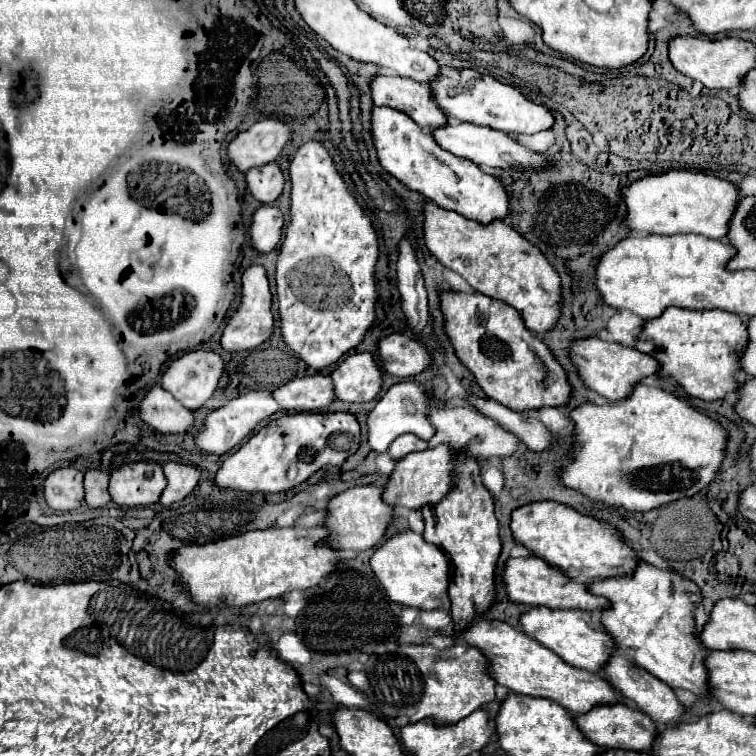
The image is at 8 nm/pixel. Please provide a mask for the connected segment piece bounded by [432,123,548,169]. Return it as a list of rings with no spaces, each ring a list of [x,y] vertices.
[[[448,123],[448,127],[436,127],[436,131],[432,131],[432,137],[440,143],[440,147],[444,147],[446,151],[458,155],[458,157],[466,157],[470,161],[474,161],[476,165],[484,165],[488,169],[508,169],[508,167],[544,167],[548,165],[548,161],[540,155],[534,153],[522,145],[518,145],[512,137],[508,137],[502,131],[494,131],[490,127],[482,127],[482,125],[472,125],[472,123]]]

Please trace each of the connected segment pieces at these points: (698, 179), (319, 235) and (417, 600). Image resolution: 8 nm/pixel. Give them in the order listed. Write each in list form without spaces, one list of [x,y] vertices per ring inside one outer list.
[[[666,171],[660,175],[646,175],[636,179],[620,191],[624,205],[624,227],[634,233],[696,233],[708,239],[722,239],[728,231],[728,221],[736,209],[736,189],[732,183],[692,171]]]
[[[304,143],[296,151],[290,161],[290,183],[290,223],[284,231],[276,263],[280,335],[296,357],[320,371],[322,367],[336,365],[348,349],[356,347],[376,319],[374,303],[378,295],[374,287],[374,265],[378,259],[378,237],[370,219],[346,189],[332,157],[320,143]]]
[[[412,529],[390,533],[384,543],[374,551],[370,567],[392,601],[426,611],[442,607],[440,595],[448,591],[450,563],[446,555],[434,545],[426,543],[420,533],[414,533]]]

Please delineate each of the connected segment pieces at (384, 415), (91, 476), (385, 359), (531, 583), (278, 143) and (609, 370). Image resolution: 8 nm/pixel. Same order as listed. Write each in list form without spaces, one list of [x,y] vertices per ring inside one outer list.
[[[402,381],[392,385],[382,397],[378,397],[376,407],[368,413],[366,425],[368,425],[368,445],[372,451],[382,453],[390,447],[390,443],[404,433],[412,433],[424,441],[428,441],[434,435],[432,425],[426,421],[426,399],[428,395],[414,383],[414,381]]]
[[[88,469],[84,473],[84,503],[88,507],[102,507],[110,501],[108,495],[108,473]]]
[[[400,333],[380,337],[376,357],[380,367],[396,377],[410,377],[422,373],[430,365],[428,347],[418,339],[410,339]]]
[[[510,557],[502,571],[502,581],[506,587],[506,595],[514,603],[522,605],[544,605],[552,609],[602,609],[606,607],[604,597],[592,595],[582,583],[576,583],[574,579],[568,579],[558,569],[546,565],[538,557]]]
[[[264,117],[256,121],[250,129],[238,133],[228,143],[228,161],[240,171],[248,171],[250,167],[258,167],[274,161],[284,143],[290,139],[290,127],[278,119]]]
[[[598,337],[584,339],[584,343],[572,343],[572,365],[578,369],[580,379],[586,387],[594,389],[602,397],[610,401],[620,401],[628,397],[628,391],[646,375],[656,375],[658,363],[632,347],[624,347],[618,343],[602,341]]]

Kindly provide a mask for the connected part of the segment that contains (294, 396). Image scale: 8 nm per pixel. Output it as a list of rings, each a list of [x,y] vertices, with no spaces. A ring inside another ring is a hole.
[[[326,375],[296,377],[286,385],[272,389],[270,395],[280,405],[280,409],[298,411],[298,413],[324,409],[334,399],[332,381]]]

